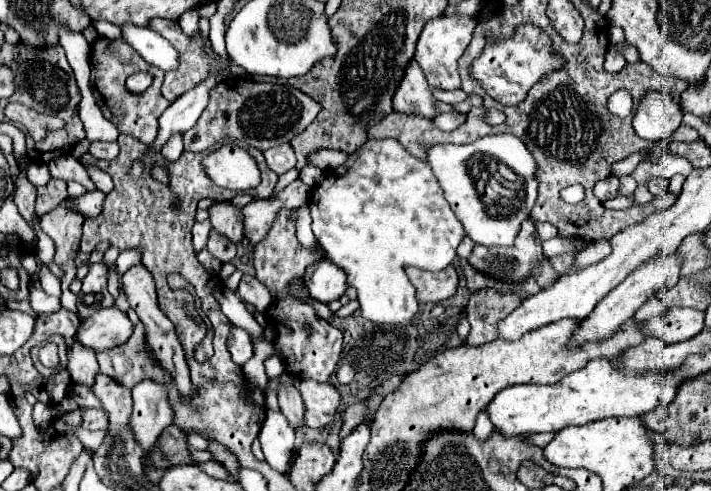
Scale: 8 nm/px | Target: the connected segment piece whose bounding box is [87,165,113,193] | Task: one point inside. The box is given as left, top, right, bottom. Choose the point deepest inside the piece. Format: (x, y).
(100, 178)

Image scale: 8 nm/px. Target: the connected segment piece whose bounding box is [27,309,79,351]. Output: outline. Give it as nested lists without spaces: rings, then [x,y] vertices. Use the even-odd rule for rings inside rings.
[[[61,309],[51,315],[41,313],[37,315],[37,329],[33,329],[33,337],[29,337],[27,343],[41,343],[41,341],[47,341],[51,335],[61,335],[69,351],[73,345],[73,335],[77,327],[79,327],[79,317],[67,309]]]

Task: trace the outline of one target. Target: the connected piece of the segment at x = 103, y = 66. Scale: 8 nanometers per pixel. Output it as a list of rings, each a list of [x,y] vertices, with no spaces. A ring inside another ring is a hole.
[[[105,37],[97,39],[91,45],[91,53],[89,53],[89,63],[91,63],[91,91],[103,111],[103,115],[115,123],[119,127],[121,133],[133,135],[139,141],[143,141],[145,145],[151,145],[157,137],[157,129],[159,129],[159,117],[161,113],[171,105],[163,95],[161,95],[161,83],[163,83],[163,75],[161,69],[155,69],[153,65],[149,65],[131,45],[125,45],[123,39],[117,41],[109,41]],[[137,71],[147,71],[153,77],[151,87],[143,93],[143,95],[133,95],[125,89],[125,81],[129,75],[137,73]]]

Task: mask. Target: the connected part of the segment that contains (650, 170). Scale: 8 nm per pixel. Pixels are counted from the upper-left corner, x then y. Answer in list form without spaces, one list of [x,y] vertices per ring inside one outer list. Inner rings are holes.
[[[667,149],[659,151],[659,153],[649,153],[633,171],[633,177],[637,181],[637,189],[635,189],[635,203],[647,203],[653,199],[653,195],[649,191],[645,191],[645,181],[649,181],[649,177],[663,177],[663,179],[671,179],[673,175],[681,173],[681,175],[689,175],[691,173],[691,165],[689,161],[685,161],[683,157],[671,155]]]

